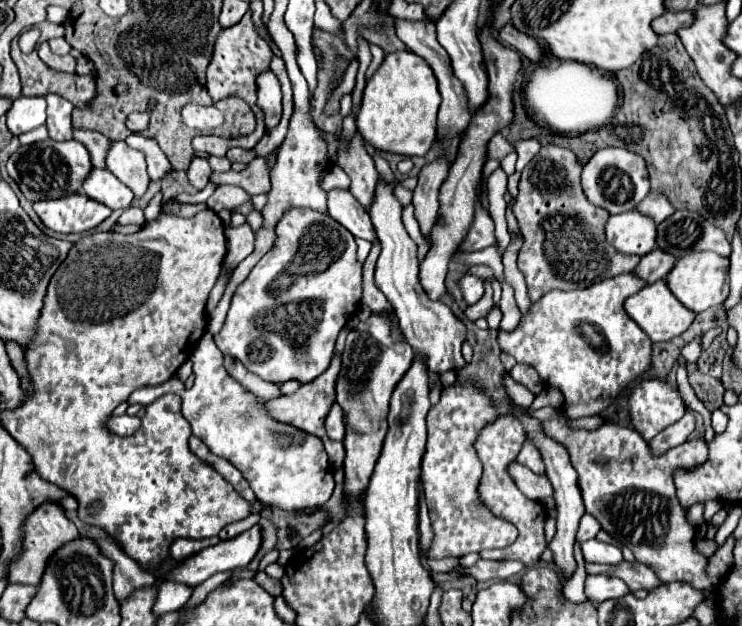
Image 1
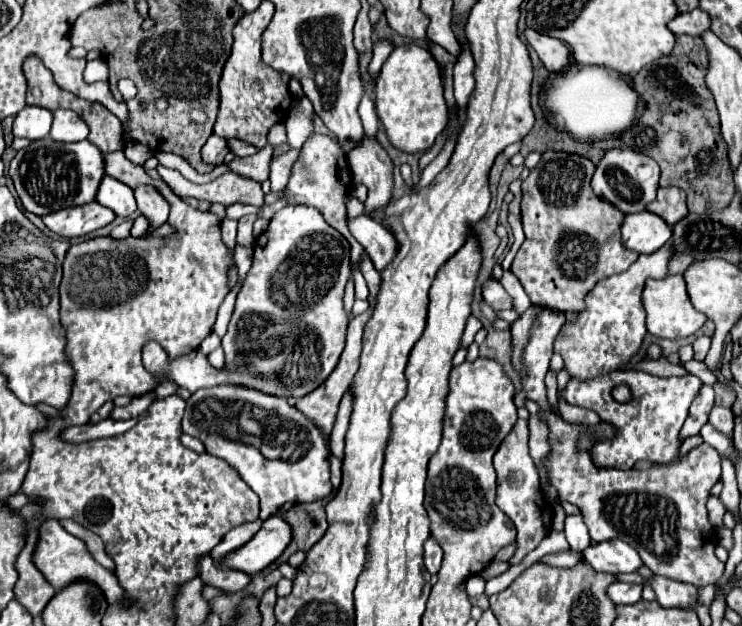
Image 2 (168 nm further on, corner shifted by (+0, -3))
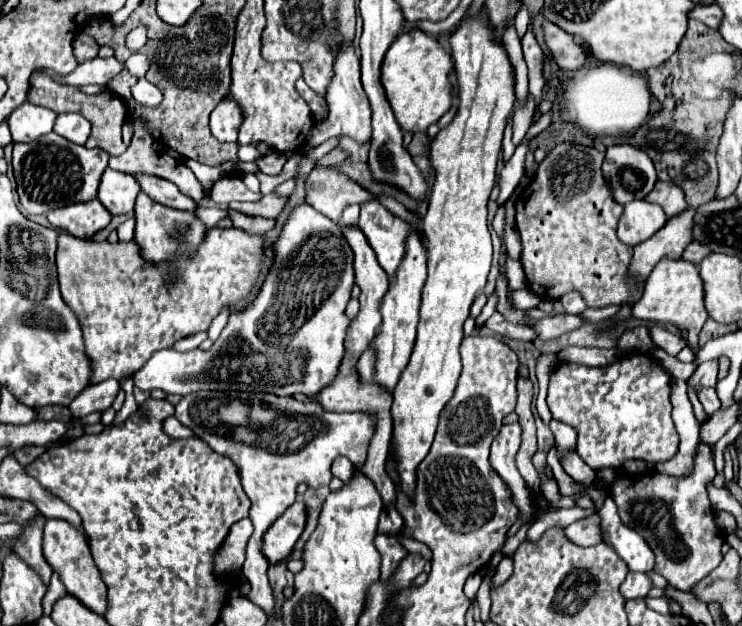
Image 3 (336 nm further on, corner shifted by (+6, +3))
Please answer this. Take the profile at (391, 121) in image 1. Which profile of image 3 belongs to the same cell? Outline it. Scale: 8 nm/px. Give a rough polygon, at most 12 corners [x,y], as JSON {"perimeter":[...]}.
{"perimeter":[[421,30],[387,50],[381,84],[403,130],[451,108],[451,56]]}

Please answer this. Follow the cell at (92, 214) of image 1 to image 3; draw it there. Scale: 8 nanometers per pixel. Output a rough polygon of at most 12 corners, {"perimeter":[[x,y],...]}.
{"perimeter":[[99,200],[57,208],[47,220],[57,230],[89,238],[109,224]]}

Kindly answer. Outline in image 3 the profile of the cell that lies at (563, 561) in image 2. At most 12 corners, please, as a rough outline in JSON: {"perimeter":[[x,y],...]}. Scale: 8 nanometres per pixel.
{"perimeter":[[589,516],[565,528],[577,546],[601,542],[599,516]]}

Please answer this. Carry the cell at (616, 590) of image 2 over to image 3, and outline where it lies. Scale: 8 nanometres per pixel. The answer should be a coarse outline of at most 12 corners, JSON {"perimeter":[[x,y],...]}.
{"perimeter":[[629,572],[619,590],[623,598],[645,598],[651,580]]}

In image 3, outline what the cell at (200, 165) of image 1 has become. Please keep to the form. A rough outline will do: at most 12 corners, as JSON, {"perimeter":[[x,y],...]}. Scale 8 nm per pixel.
{"perimeter":[[221,100],[209,128],[217,142],[237,142],[241,110]]}

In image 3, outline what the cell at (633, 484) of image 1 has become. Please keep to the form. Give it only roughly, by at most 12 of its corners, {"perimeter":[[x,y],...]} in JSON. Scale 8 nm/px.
{"perimeter":[[699,444],[687,476],[609,484],[619,516],[687,592],[713,572],[725,534]]}

